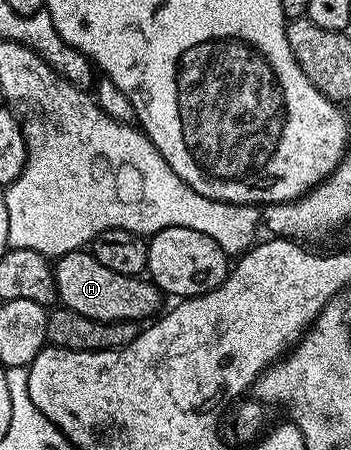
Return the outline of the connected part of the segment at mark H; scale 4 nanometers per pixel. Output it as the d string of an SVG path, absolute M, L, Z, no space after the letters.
M76 249L58 256L53 263L53 274L58 302L65 305L66 310L76 311L97 321L147 321L160 314L159 306L165 302L150 278L113 273L113 269L105 269L105 265L101 265L101 261L97 261L97 257L87 249Z

